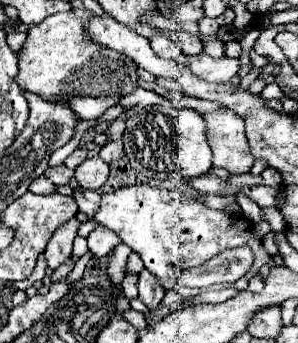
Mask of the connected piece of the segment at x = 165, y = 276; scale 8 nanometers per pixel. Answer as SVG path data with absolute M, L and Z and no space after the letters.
M131 185L121 187L113 193L101 193L101 207L95 215L95 221L115 231L123 243L127 243L145 263L145 267L157 277L159 285L165 291L179 291L185 299L193 299L199 291L205 289L183 289L179 285L177 275L183 269L199 267L213 259L215 255L223 253L225 249L235 249L241 245L247 245L253 251L253 265L251 269L239 277L235 283L219 283L209 287L209 291L221 291L227 287L235 287L239 291L247 289L249 279L261 269L263 265L275 267L273 257L265 251L261 239L253 233L253 225L249 219L241 217L241 213L227 215L225 211L215 211L197 201L195 193L187 193L183 189L169 191L169 189L157 189L147 185Z

